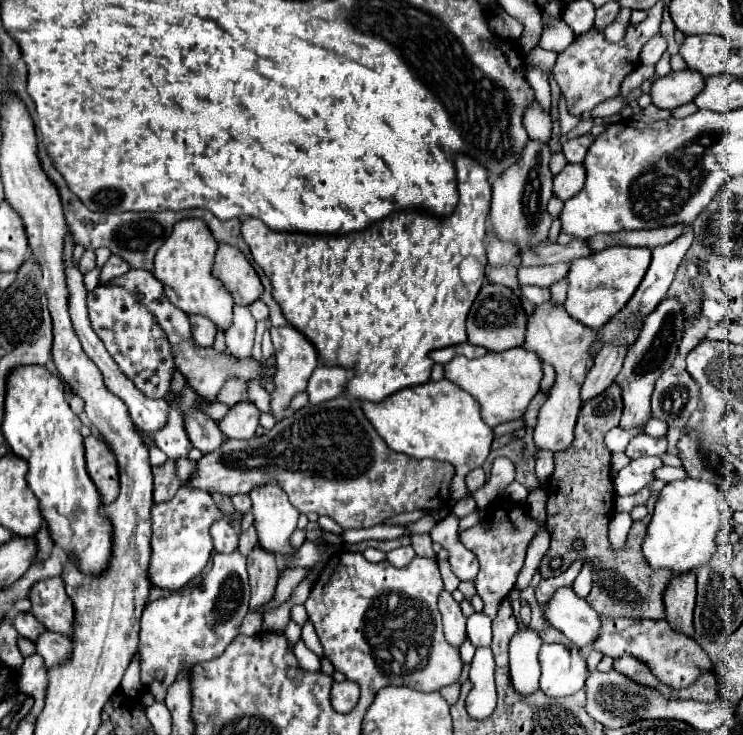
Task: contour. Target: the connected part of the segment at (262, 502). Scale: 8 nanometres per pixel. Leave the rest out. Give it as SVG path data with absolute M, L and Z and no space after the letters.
M259 486L251 490L253 502L253 518L255 530L259 538L259 546L271 554L293 556L297 550L291 546L289 538L297 528L299 512L285 498L281 486Z

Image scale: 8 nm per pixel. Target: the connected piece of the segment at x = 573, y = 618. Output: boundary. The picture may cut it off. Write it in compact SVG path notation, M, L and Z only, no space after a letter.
M571 588L557 590L547 604L545 616L553 628L561 630L583 652L591 650L593 642L599 638L599 614L585 600L577 598Z

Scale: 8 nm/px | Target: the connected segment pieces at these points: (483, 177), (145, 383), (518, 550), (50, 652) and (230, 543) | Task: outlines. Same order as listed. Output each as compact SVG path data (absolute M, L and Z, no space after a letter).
M457 156L455 158L455 168L457 168L457 180L459 180L459 206L455 208L455 212L441 220L441 218L433 218L425 212L397 212L391 214L389 218L377 222L377 226L371 226L369 230L361 232L361 234L345 234L345 236L309 236L309 234L275 234L273 230L269 230L269 226L265 226L261 220L257 218L249 218L243 222L241 226L241 234L243 240L249 244L253 260L263 268L265 276L271 280L273 286L273 300L281 306L281 312L285 316L285 320L299 330L317 350L319 360L323 366L341 366L341 368L349 368L355 370L355 376L347 382L345 388L345 396L349 400L355 402L381 402L383 398L395 394L397 390L409 388L409 386L419 386L429 382L431 378L431 368L433 368L433 360L429 358L431 350L437 348L447 348L447 346L457 346L467 342L467 328L465 328L465 320L467 320L467 312L471 308L477 292L483 284L485 269L487 265L487 256L485 246L483 246L483 238L486 235L487 220L491 202L491 186L487 182L487 170L483 166L479 166L477 162L471 162L469 156Z
M97 286L91 290L87 296L87 308L93 330L103 340L107 352L113 356L125 376L151 398L165 398L175 364L169 342L163 330L157 326L153 314L149 314L149 310L145 310L145 306L141 306L133 294L121 290L119 286Z
M499 498L497 502L493 502L489 510L493 510L489 526L473 526L469 530L463 530L459 536L463 546L469 548L481 564L481 570L475 578L475 586L477 586L477 594L483 598L483 604L485 604L483 614L489 618L495 618L501 600L507 598L507 594L515 588L517 574L523 568L525 550L529 546L529 540L537 532L537 524L531 518L527 518L523 504L515 504L505 498Z
M53 632L41 634L41 638L35 642L35 648L37 648L37 654L43 656L47 668L65 664L73 654L73 642L61 634L53 634Z
M225 520L215 522L211 526L211 536L213 536L213 544L215 544L215 552L221 554L231 554L233 550L237 550L239 546L239 532Z

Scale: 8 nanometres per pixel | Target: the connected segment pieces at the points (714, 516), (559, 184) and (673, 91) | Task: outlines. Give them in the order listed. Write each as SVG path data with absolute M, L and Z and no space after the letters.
M693 478L681 482L669 482L657 502L651 522L647 526L647 536L643 540L641 552L653 570L667 568L671 576L681 576L707 566L715 554L715 534L719 530L721 512L727 510L721 490L707 482L697 482Z
M567 164L561 170L561 174L553 178L553 194L559 196L561 200L569 200L583 188L585 176L587 176L587 170L583 164Z
M695 70L671 72L669 76L657 78L651 84L651 98L657 108L675 110L691 102L705 86L705 78Z

